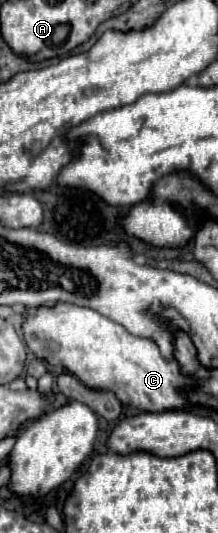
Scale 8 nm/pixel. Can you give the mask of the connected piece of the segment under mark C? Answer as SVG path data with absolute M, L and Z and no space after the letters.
M57 302L53 306L37 306L29 308L23 316L23 338L27 348L39 358L45 360L49 366L65 368L67 372L75 374L85 386L95 390L113 390L123 404L133 404L133 408L147 410L147 412L163 412L163 410L179 410L187 406L187 390L195 386L193 378L185 378L179 372L179 364L175 360L165 360L159 352L159 346L151 342L151 338L139 338L129 334L121 324L109 320L107 316L85 308L85 306L71 306L71 302Z

